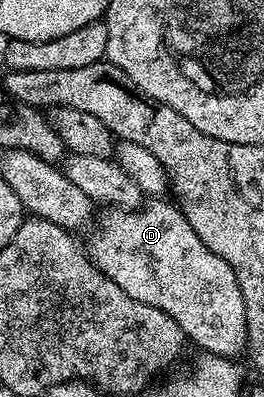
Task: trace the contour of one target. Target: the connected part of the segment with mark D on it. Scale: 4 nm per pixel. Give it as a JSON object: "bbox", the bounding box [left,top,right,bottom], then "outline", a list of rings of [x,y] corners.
{"bbox":[88,200,246,359],"outline":[[[166,200],[147,201],[137,210],[103,209],[96,222],[98,231],[88,241],[90,259],[104,276],[108,276],[108,280],[112,280],[112,284],[124,288],[132,300],[140,300],[140,304],[160,308],[160,312],[172,316],[187,339],[199,346],[199,351],[237,359],[238,353],[241,355],[246,348],[246,317],[244,296],[240,293],[236,272],[232,272],[232,268],[228,268],[228,264],[224,264],[224,260],[220,260],[220,256],[216,256],[196,232],[192,232],[192,224],[188,224],[173,201],[162,201]]]}

